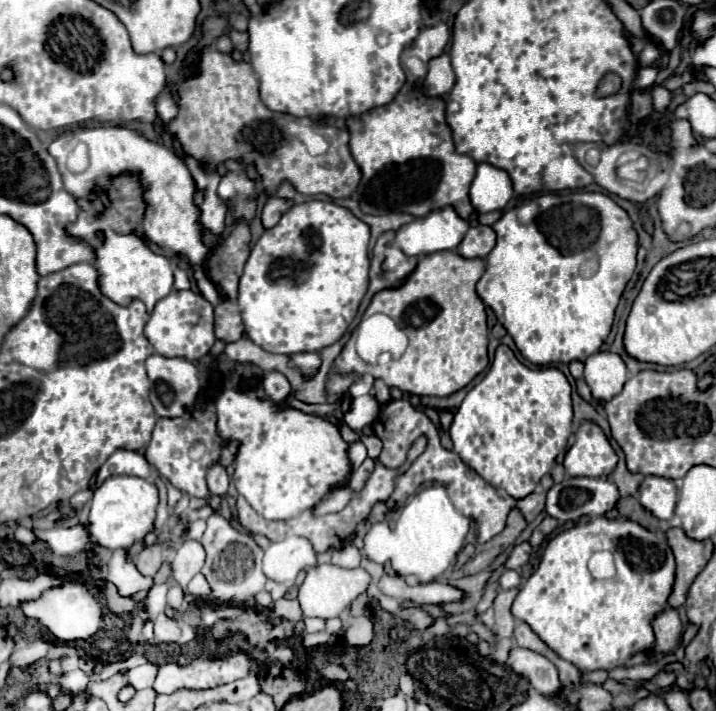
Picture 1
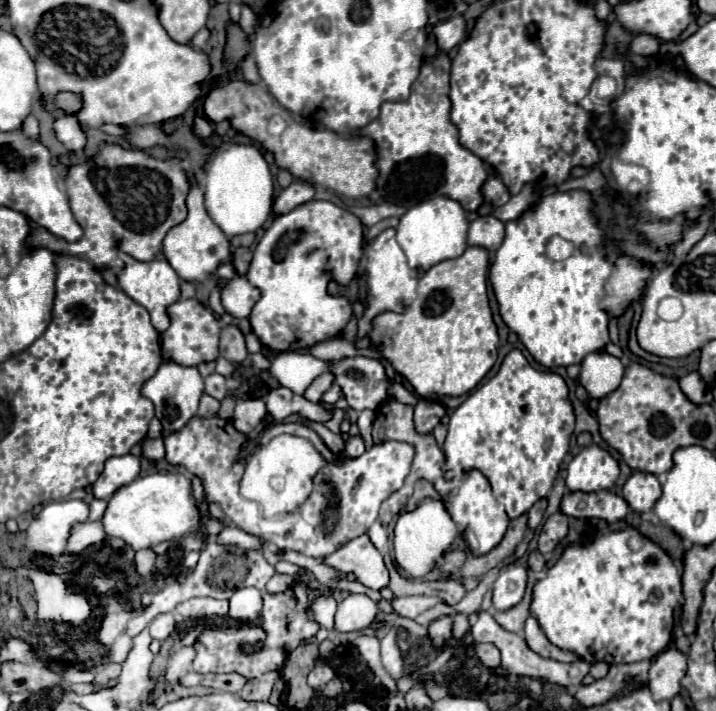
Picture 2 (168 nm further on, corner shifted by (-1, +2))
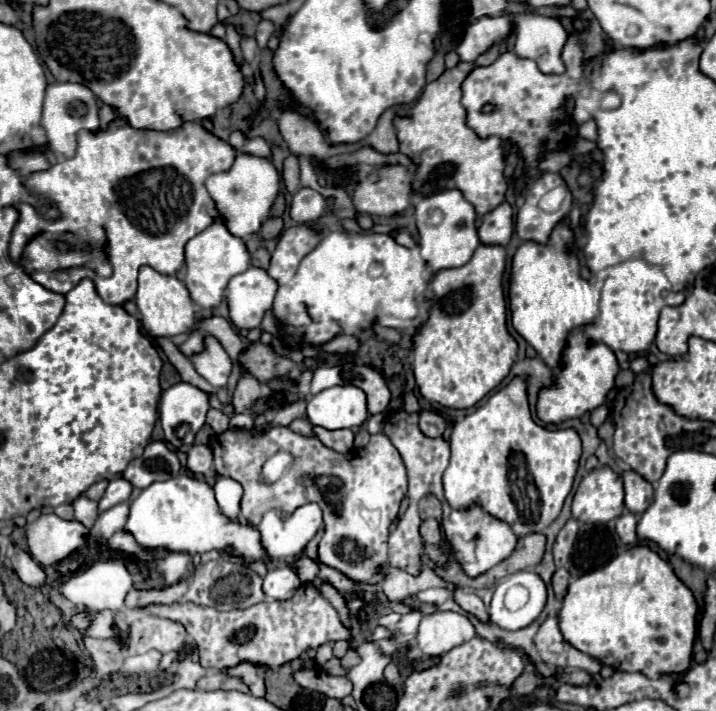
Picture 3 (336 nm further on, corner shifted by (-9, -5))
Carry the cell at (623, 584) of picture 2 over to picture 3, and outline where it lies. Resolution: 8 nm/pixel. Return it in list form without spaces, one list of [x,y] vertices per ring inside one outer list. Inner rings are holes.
[[[632,546],[628,548],[626,552],[622,552],[620,556],[616,556],[610,564],[606,564],[604,568],[600,570],[594,570],[578,580],[572,580],[570,582],[570,588],[568,588],[568,594],[562,602],[562,608],[560,608],[560,630],[562,630],[562,636],[566,642],[570,642],[574,648],[582,650],[584,654],[590,654],[594,656],[598,662],[602,664],[608,664],[616,670],[624,670],[624,672],[642,672],[644,676],[648,678],[660,678],[662,674],[684,674],[688,668],[690,668],[690,662],[692,662],[692,648],[694,648],[694,640],[696,640],[696,618],[698,618],[698,602],[694,600],[692,592],[688,586],[684,586],[684,582],[678,580],[678,576],[674,574],[674,570],[670,568],[670,564],[666,560],[662,560],[654,550],[650,550],[648,546]]]

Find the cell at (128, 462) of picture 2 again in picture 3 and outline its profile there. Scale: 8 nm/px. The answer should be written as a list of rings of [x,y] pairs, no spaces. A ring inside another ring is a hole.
[[[124,478],[110,480],[104,496],[98,502],[98,512],[104,512],[104,510],[108,510],[120,502],[126,502],[130,498],[130,494],[132,494],[132,486]]]

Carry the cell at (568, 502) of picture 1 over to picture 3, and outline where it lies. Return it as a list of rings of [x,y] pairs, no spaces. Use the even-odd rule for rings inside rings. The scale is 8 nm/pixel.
[[[624,512],[624,516],[616,520],[616,532],[624,544],[634,546],[636,544],[636,516],[630,512]]]

